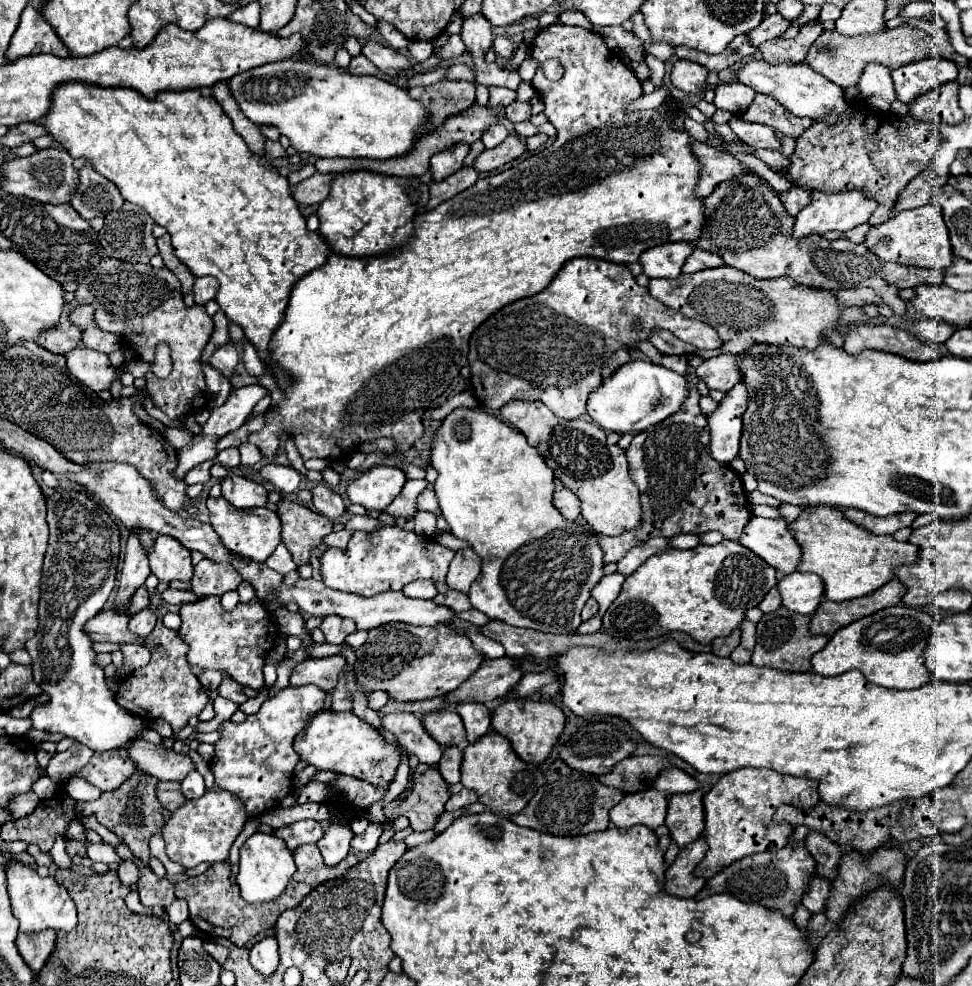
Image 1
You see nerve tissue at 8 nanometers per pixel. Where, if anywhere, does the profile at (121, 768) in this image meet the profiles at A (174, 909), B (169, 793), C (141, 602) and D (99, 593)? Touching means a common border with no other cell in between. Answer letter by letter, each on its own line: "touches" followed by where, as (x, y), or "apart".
A: apart
B: apart
C: apart
D: touches (110, 749)

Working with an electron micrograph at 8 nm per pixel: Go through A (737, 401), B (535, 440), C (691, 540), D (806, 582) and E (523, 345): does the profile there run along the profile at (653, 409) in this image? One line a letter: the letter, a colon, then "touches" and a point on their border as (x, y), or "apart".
A: apart
B: touches (598, 425)
C: apart
D: apart
E: touches (589, 394)

